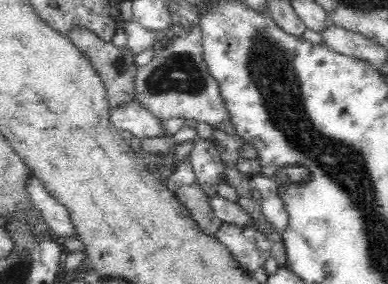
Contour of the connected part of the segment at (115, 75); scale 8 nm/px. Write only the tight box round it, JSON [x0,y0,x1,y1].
[69,28,141,111]

